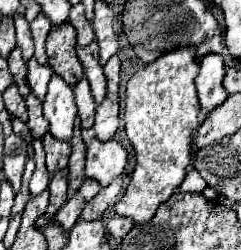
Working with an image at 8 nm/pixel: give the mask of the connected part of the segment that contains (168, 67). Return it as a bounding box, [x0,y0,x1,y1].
[114,46,200,224]

